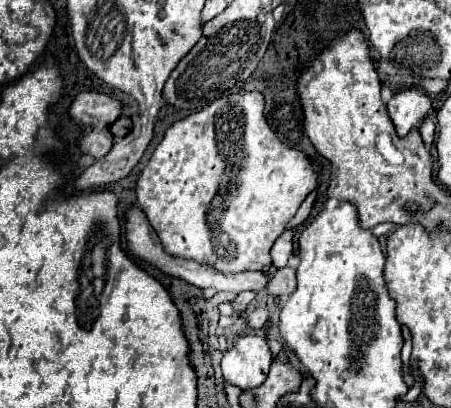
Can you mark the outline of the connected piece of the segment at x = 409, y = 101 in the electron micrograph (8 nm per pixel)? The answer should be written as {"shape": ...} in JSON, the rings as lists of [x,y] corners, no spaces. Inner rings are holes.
{"shape":[[[404,89],[394,93],[388,101],[388,113],[400,137],[406,137],[412,129],[418,129],[432,109],[432,101],[418,89]]]}

